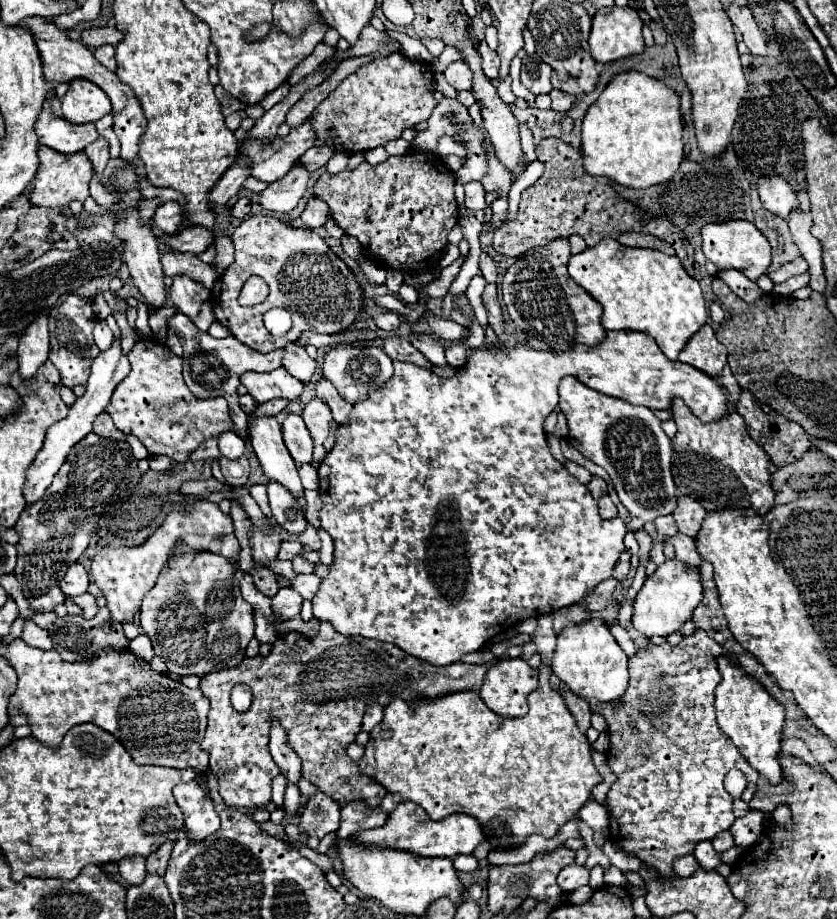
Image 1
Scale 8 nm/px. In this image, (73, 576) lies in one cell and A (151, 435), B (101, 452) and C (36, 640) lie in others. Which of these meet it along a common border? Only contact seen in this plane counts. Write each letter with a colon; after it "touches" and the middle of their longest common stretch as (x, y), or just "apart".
A: apart
B: touches (64, 577)
C: apart

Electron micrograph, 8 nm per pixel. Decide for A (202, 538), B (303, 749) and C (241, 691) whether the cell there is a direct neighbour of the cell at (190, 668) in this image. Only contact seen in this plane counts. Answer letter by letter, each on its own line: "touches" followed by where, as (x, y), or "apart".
A: touches (200, 550)
B: touches (225, 668)
C: apart

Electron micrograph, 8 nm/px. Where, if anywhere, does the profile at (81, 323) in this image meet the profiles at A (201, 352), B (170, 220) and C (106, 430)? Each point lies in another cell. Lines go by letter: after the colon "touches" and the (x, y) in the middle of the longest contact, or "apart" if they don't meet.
A: apart
B: apart
C: apart

